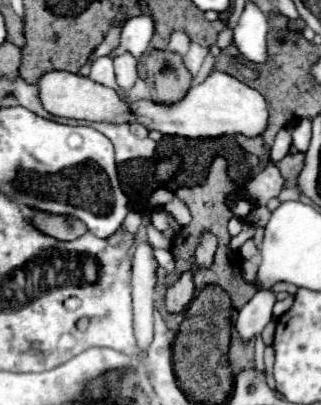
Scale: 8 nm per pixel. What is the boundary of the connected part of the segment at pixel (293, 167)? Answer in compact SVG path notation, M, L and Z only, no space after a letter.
M288 153L282 161L274 163L280 169L280 175L284 177L284 187L294 187L296 175L302 169L302 161L304 161L302 153Z

